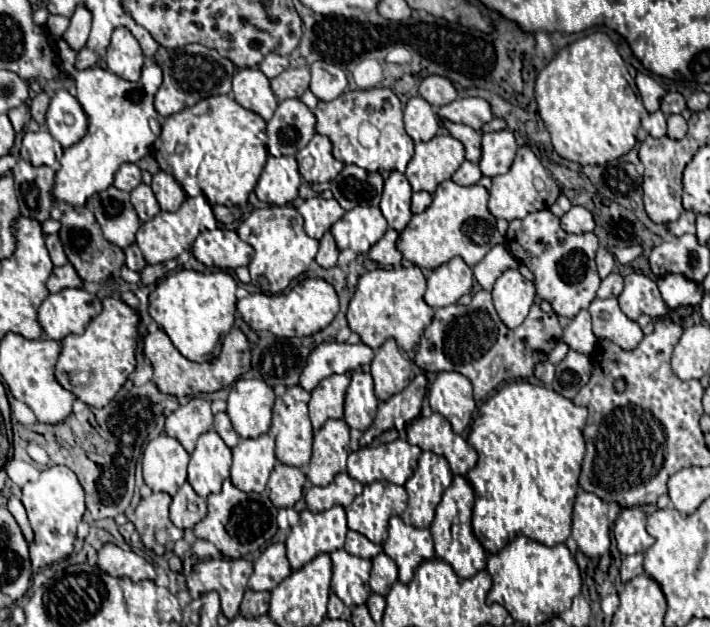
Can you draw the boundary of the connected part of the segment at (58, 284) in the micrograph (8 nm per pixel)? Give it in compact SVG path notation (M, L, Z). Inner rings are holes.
M67 263L67 265L63 265L63 267L53 267L51 277L47 279L47 289L49 289L51 293L57 293L57 291L67 289L67 287L83 289L83 281L81 281L81 277L77 275L77 271L73 269L73 265Z

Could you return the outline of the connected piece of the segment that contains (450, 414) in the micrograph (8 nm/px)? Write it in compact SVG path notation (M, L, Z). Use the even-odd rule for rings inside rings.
M457 371L439 373L429 385L429 405L451 423L455 433L463 433L475 411L471 381Z

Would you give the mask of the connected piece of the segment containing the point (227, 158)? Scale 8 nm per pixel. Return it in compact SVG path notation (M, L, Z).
M215 95L199 101L193 107L183 109L181 113L175 113L161 123L161 135L157 137L152 147L152 154L157 159L159 167L171 175L183 187L186 195L196 197L205 195L211 205L227 205L227 207L241 207L247 203L249 193L253 191L265 161L267 161L267 147L249 131L247 119L259 119L255 113L243 109L235 99L229 95Z

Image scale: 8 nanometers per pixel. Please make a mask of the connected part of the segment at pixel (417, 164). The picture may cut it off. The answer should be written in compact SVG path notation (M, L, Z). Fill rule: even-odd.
M441 133L415 145L415 155L407 165L405 177L409 179L413 191L433 193L441 181L451 179L463 161L463 145L449 133Z

